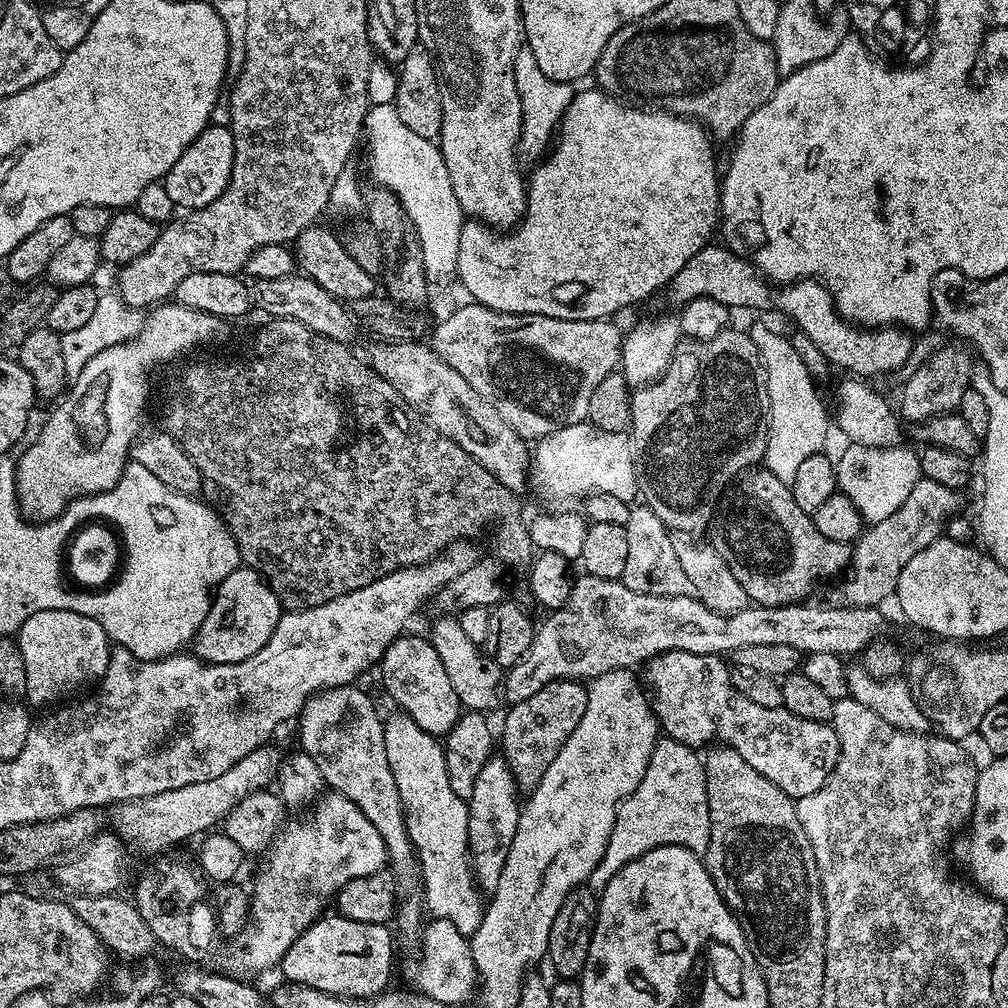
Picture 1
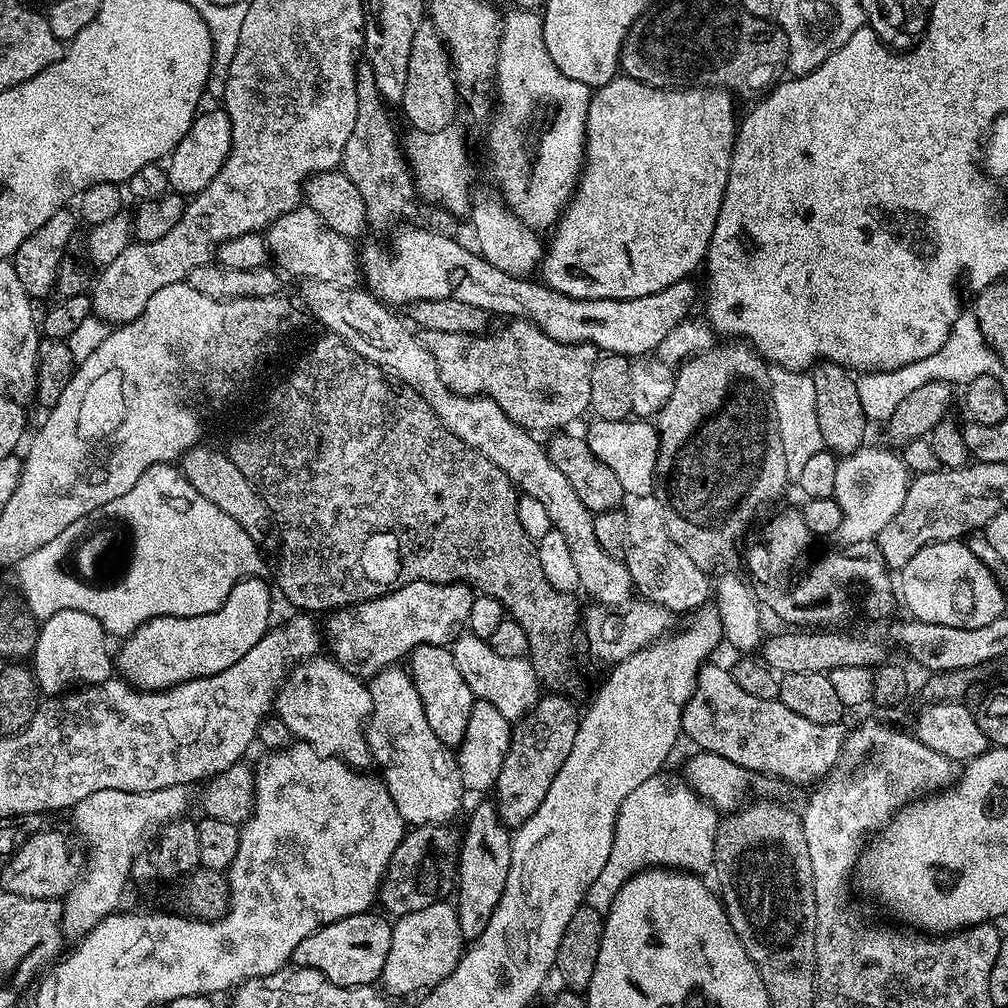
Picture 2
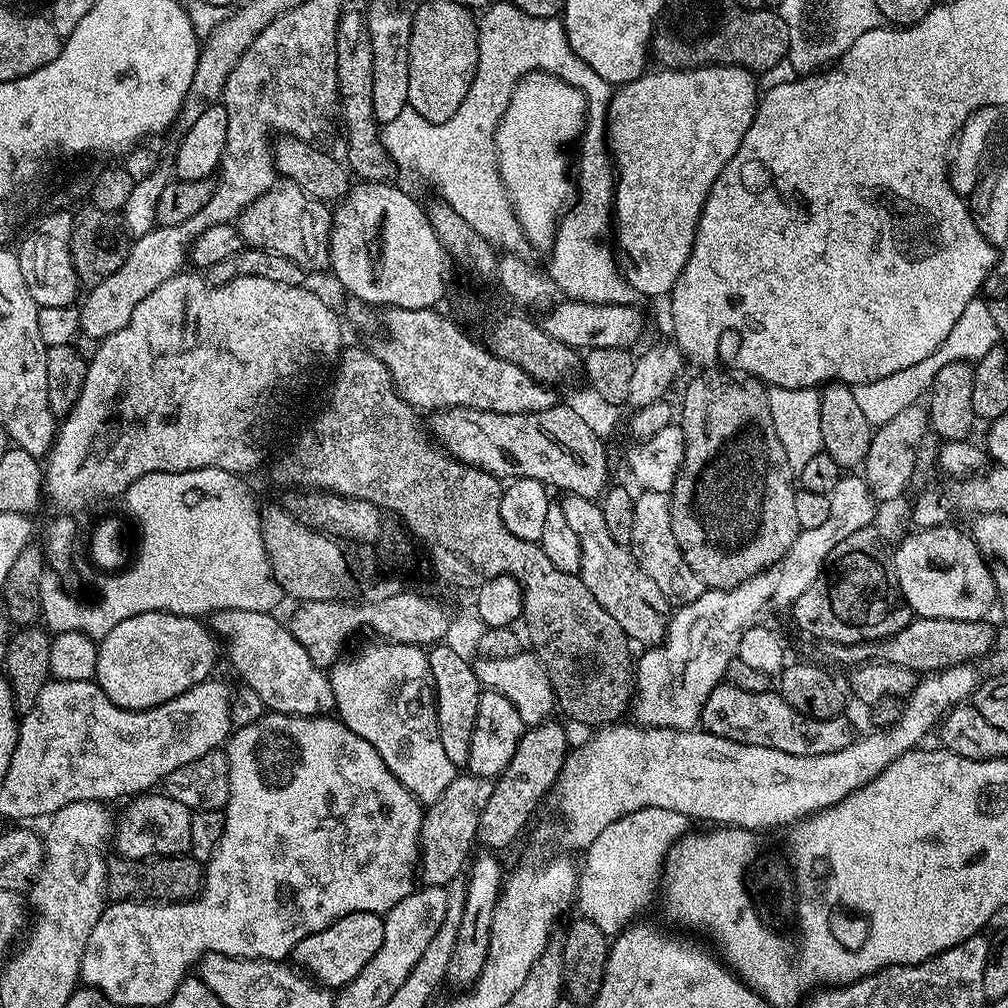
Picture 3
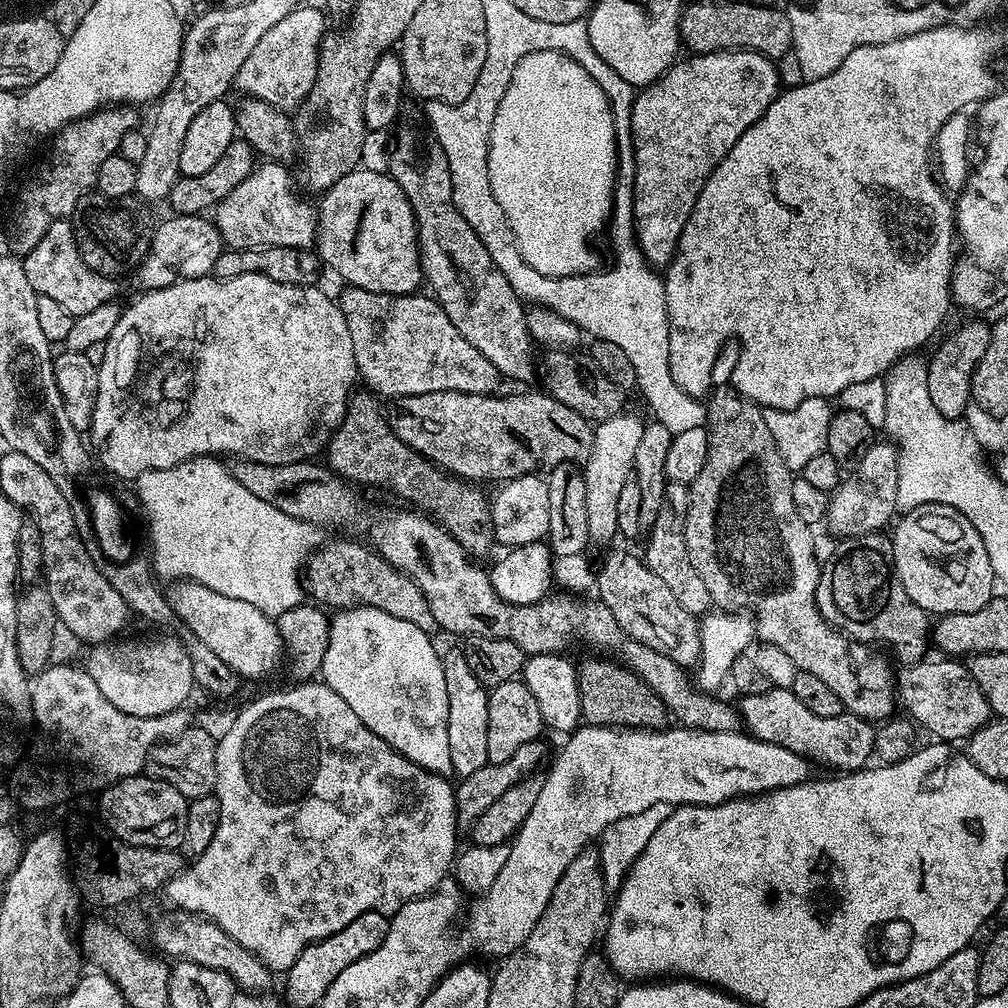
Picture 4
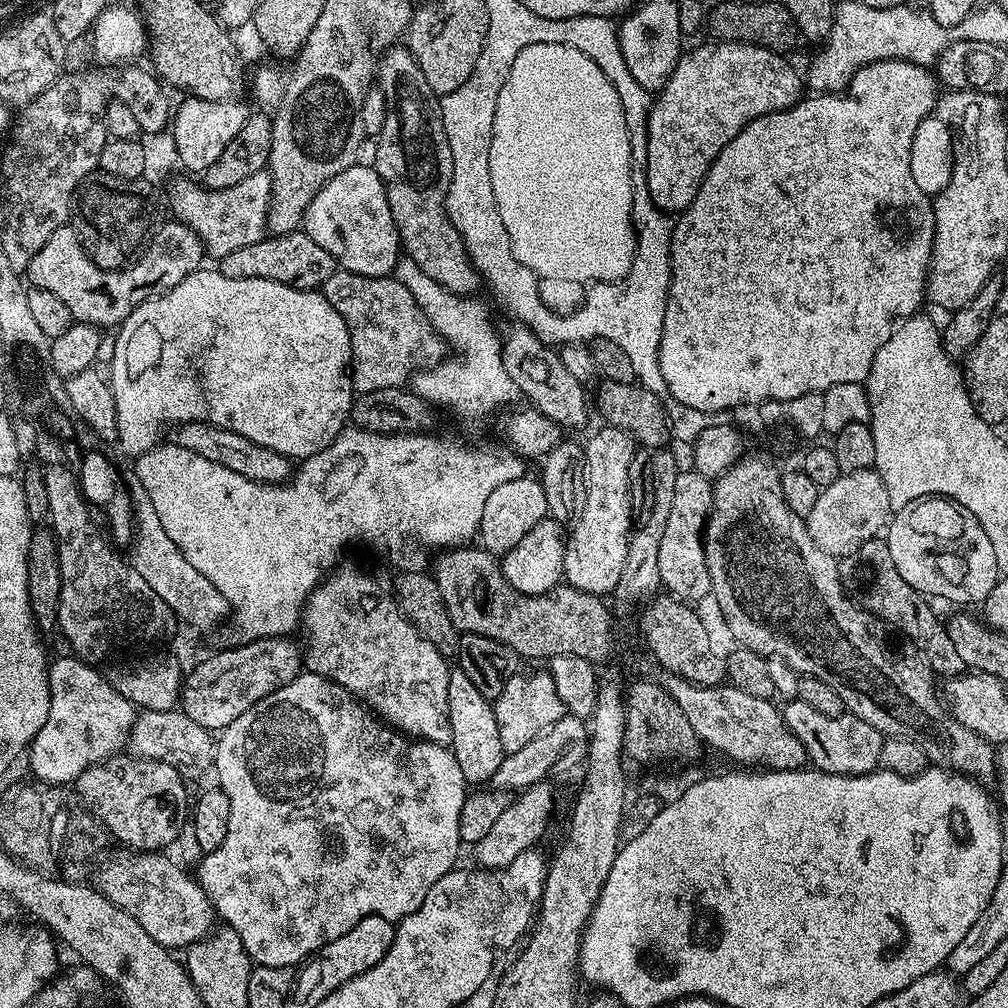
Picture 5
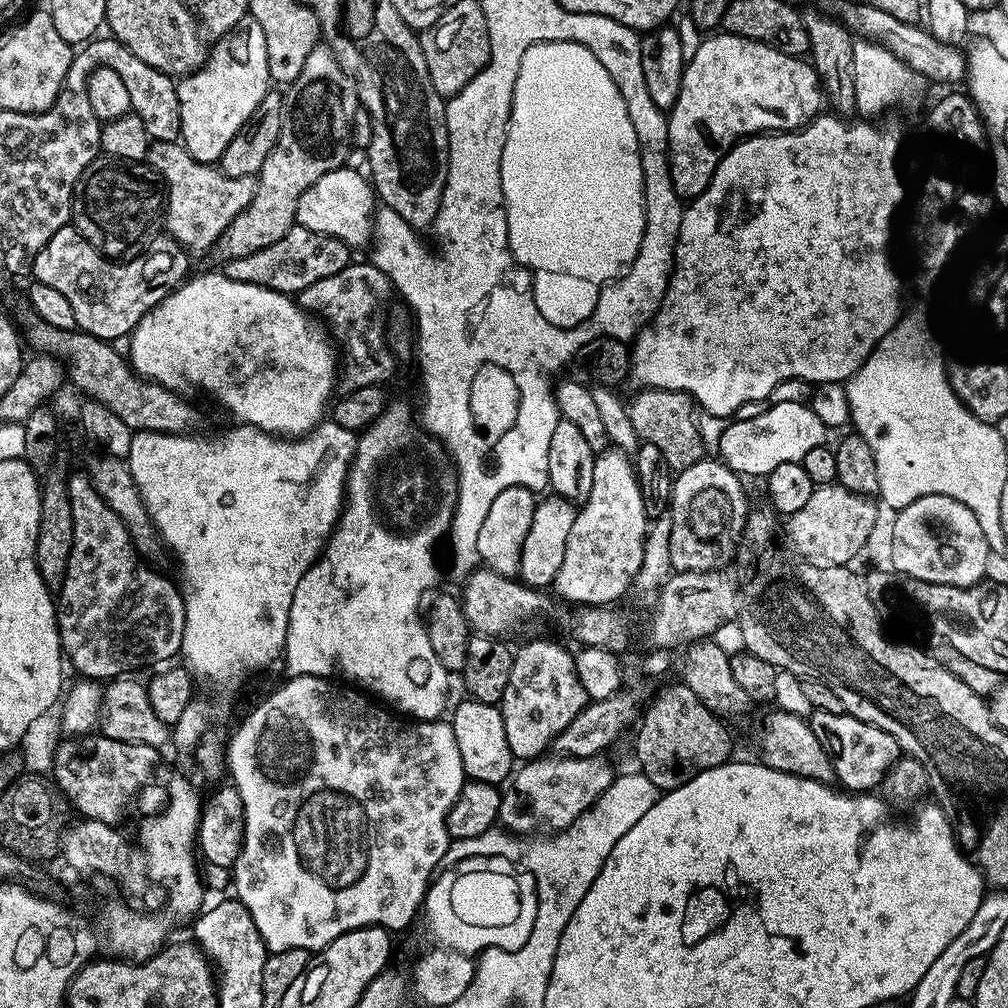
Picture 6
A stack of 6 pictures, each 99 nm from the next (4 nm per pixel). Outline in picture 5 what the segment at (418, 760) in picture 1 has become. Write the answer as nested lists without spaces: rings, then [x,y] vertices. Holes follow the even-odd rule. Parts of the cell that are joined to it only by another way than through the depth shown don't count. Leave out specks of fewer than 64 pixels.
[[[344,568],[341,572],[333,571],[325,575],[324,579],[316,585],[316,589],[308,595],[307,602],[304,603],[302,613],[302,632],[304,628],[305,636],[302,639],[302,660],[307,671],[316,672],[328,680],[334,681],[338,686],[342,686],[351,696],[356,697],[361,704],[367,706],[377,717],[383,718],[391,727],[407,734],[412,738],[422,740],[432,740],[435,744],[451,745],[452,735],[450,734],[450,718],[448,717],[448,674],[450,671],[449,661],[426,638],[418,634],[418,630],[410,621],[404,617],[400,610],[400,605],[396,603],[391,595],[388,596],[380,589],[380,584],[376,580],[371,580],[364,572],[359,572],[356,568]]]

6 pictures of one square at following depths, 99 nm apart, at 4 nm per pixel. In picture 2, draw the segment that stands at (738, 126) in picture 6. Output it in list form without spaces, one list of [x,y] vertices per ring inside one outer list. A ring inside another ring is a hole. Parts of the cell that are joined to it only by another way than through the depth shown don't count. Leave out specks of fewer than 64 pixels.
[[[623,74],[606,82],[592,93],[590,110],[586,114],[586,134],[584,135],[584,167],[580,169],[580,179],[576,181],[576,190],[568,202],[567,208],[560,214],[551,233],[552,241],[547,241],[538,269],[538,276],[544,284],[558,294],[579,300],[629,300],[630,298],[646,298],[646,294],[658,294],[658,290],[666,290],[666,286],[674,286],[674,282],[687,280],[696,267],[705,263],[710,238],[714,234],[714,226],[718,222],[718,210],[722,206],[722,198],[726,190],[726,182],[730,174],[732,147],[736,145],[736,129],[738,115],[732,105],[729,93],[720,86],[685,86],[683,88],[655,88],[632,80]]]

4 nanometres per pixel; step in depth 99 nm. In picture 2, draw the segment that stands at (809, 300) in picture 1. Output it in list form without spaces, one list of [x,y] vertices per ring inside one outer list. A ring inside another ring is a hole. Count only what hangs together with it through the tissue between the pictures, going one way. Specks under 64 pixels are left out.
[[[404,226],[399,229],[400,233],[392,240],[392,249],[383,248],[380,244],[368,244],[358,252],[358,268],[362,273],[363,283],[366,285],[367,291],[371,292],[378,300],[383,300],[389,306],[405,306],[414,302],[422,302],[424,299],[457,299],[460,302],[466,302],[467,305],[480,307],[487,314],[493,317],[504,316],[503,318],[515,318],[517,320],[528,320],[534,326],[538,326],[538,330],[542,330],[550,338],[554,338],[563,344],[592,344],[604,354],[613,356],[627,356],[629,358],[644,358],[649,354],[655,353],[656,348],[662,342],[662,338],[666,338],[666,334],[670,334],[670,330],[674,330],[674,326],[678,326],[683,320],[689,319],[692,303],[697,303],[698,288],[692,285],[691,279],[679,280],[674,282],[674,286],[666,286],[666,290],[658,290],[658,294],[646,294],[646,298],[630,298],[629,300],[579,300],[578,298],[570,298],[564,294],[558,294],[542,282],[535,282],[530,278],[521,278],[518,276],[508,276],[502,270],[498,270],[498,266],[490,266],[490,262],[486,262],[484,257],[477,254],[471,247],[463,248],[456,240],[451,240],[448,236],[443,236],[440,232],[431,232],[428,228],[410,228],[414,226]]]

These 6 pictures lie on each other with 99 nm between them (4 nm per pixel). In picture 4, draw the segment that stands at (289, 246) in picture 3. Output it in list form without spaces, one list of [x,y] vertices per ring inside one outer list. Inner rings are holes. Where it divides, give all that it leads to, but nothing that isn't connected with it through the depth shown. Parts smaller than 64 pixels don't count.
[[[284,162],[257,163],[252,173],[242,178],[242,182],[216,205],[214,222],[228,248],[290,246],[311,249],[315,245],[317,209],[303,200],[305,197],[298,191],[297,181],[293,173],[292,176],[288,173],[288,167]]]

